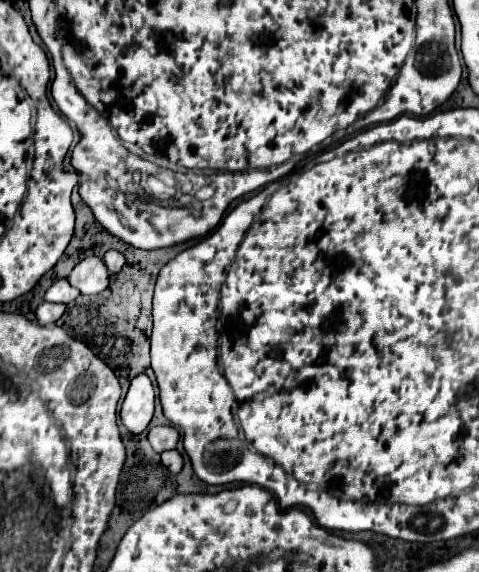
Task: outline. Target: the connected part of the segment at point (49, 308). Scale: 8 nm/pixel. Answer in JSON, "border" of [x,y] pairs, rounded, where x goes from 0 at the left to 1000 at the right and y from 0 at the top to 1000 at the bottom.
{"border":[[[88,530],[75,540],[75,554],[84,568],[109,568],[134,551],[134,544],[138,544],[134,530]]]}

